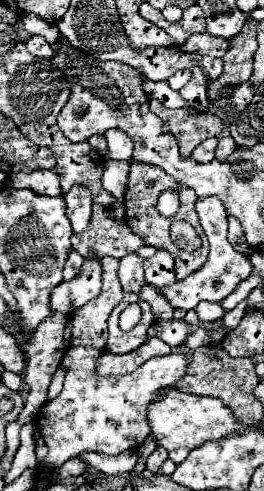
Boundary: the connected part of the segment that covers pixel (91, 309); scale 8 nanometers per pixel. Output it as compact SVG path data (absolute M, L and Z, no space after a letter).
M102 257L102 293L80 307L72 317L72 345L88 345L104 349L108 339L106 321L112 309L122 301L124 291L118 281L118 261L112 257Z

